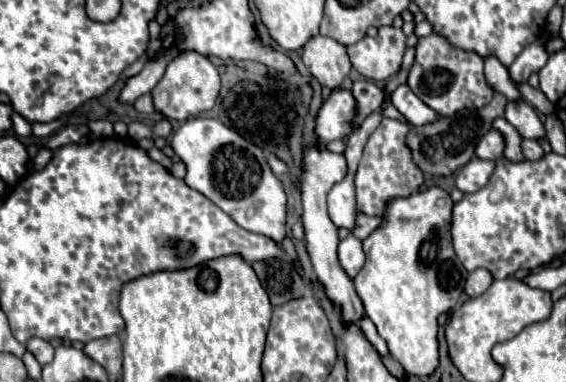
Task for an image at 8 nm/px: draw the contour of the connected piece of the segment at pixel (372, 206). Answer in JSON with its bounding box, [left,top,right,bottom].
[355,117,423,217]

